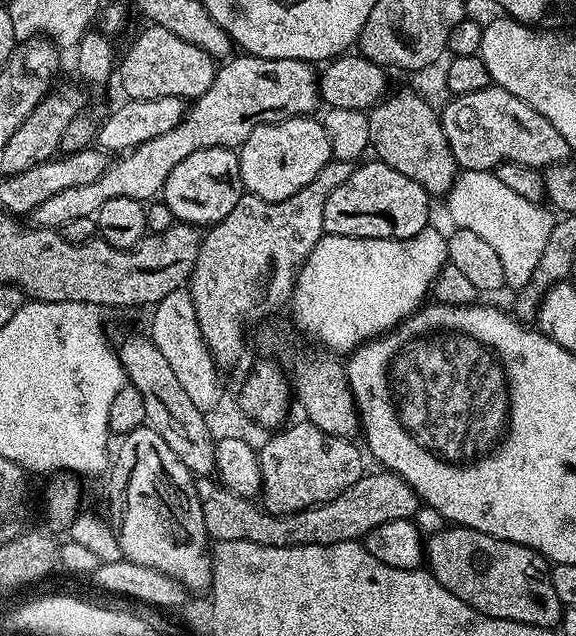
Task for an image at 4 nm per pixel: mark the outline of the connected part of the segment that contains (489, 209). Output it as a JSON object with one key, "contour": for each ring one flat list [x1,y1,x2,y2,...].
{"contour":[[472,170,462,171,456,177,455,183,445,195,445,201,447,214,455,221,454,225,458,229,474,232,488,244,493,244,497,257,505,268,507,286,526,286,541,260,541,252,545,252,549,232,553,232,555,227,553,218,546,214,548,207,543,204,528,204,525,196,518,197,517,192,504,190,503,185,495,181,494,173]]}

